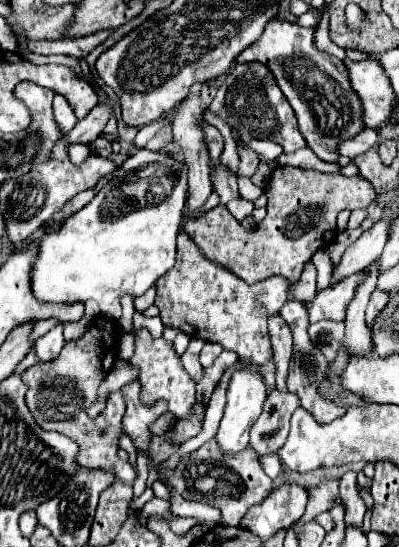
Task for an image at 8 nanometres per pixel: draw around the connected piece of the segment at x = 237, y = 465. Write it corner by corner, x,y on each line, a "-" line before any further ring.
215,439
207,441
203,447
185,457
177,469
163,469
159,477
167,479
185,499
197,499
217,507
221,511
221,525
227,527
239,527
239,521
243,519
247,509
261,503
261,499
269,495
273,485
273,481
259,465
259,455
251,447
247,447
233,459
225,459
219,455

